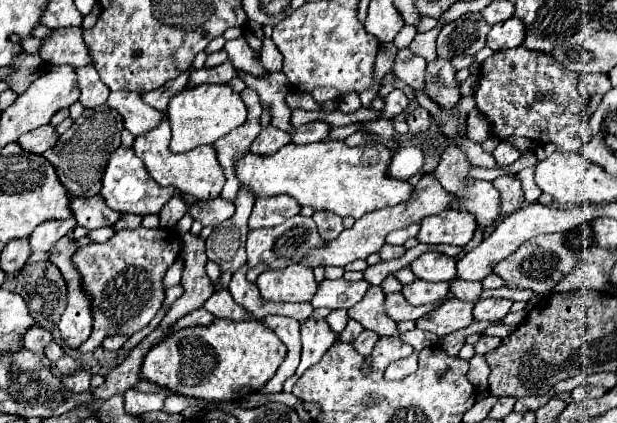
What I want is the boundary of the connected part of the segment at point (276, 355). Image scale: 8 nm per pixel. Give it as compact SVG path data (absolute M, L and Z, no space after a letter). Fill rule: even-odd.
M217 318L209 326L177 330L167 340L153 346L145 356L141 376L183 396L241 402L249 394L259 392L275 376L285 356L287 348L263 322Z

